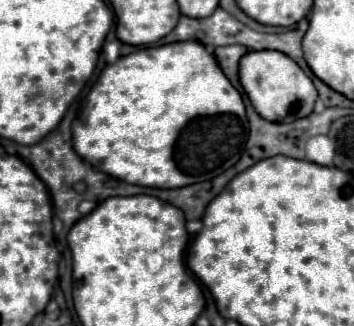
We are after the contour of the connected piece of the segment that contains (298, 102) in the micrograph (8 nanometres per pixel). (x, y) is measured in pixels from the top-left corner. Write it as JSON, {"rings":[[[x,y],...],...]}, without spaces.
{"rings":[[[248,51],[238,63],[238,79],[252,107],[266,121],[292,123],[308,117],[318,99],[318,91],[310,77],[288,59],[288,55],[280,55],[280,51]]]}

